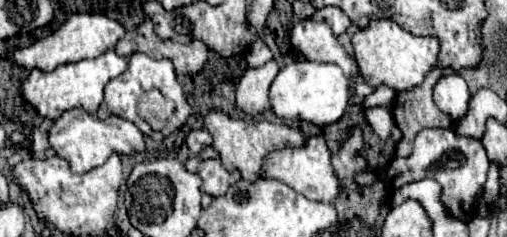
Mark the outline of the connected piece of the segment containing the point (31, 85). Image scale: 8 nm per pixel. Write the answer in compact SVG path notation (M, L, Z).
M107 50L105 54L91 58L91 60L57 66L53 72L31 70L31 74L21 86L21 92L23 92L23 98L37 110L37 114L49 120L57 120L65 110L71 110L75 106L81 106L89 114L95 114L103 100L105 84L111 78L117 78L119 74L123 74L125 68L127 68L127 60L117 56L115 50Z

